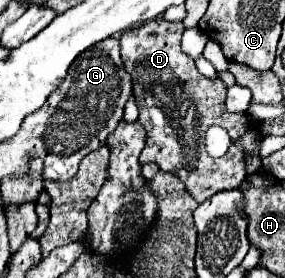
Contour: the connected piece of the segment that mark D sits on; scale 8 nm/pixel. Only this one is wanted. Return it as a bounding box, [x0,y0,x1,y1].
[120,16,250,202]

